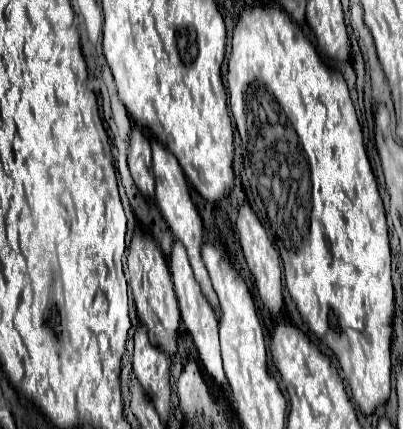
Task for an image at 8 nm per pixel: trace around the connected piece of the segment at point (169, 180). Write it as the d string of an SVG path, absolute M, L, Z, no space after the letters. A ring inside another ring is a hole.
M152 139L152 171L154 171L154 179L156 179L156 203L158 203L158 209L160 213L164 215L172 235L184 243L186 251L188 251L188 257L190 257L190 265L194 269L194 275L196 275L196 281L200 283L202 287L202 293L206 295L206 299L210 301L210 305L214 307L214 311L218 313L218 299L216 299L216 293L212 289L212 283L210 283L210 277L208 277L208 271L202 263L202 257L200 257L200 245L202 245L202 237L204 237L204 227L202 227L202 219L190 199L190 193L188 193L188 181L184 177L184 171L180 169L176 157L164 147L160 145L156 139Z

